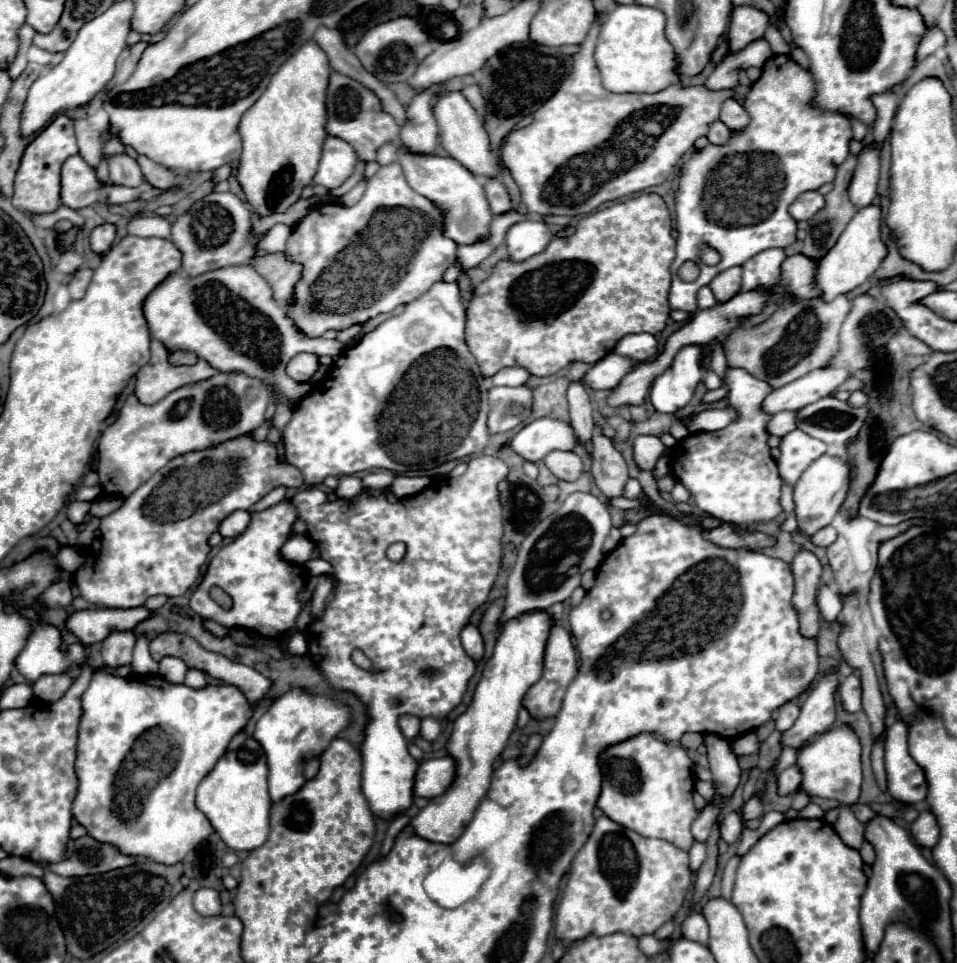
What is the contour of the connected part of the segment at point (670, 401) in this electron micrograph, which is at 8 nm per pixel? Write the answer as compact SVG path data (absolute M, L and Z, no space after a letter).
M697 345L683 347L675 355L673 365L653 381L649 399L659 413L677 413L691 401L693 391L705 373L701 367L703 353L705 349Z

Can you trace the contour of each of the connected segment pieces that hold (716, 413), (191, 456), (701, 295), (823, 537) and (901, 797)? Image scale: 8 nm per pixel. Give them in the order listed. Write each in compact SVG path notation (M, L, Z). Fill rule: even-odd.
M735 407L725 409L705 409L691 417L683 417L681 423L689 429L689 433L701 433L701 431L719 431L725 429L729 423L733 423L739 417Z
M251 433L171 459L145 485L131 493L115 513L101 519L101 545L97 545L97 541L89 545L85 551L85 563L75 573L81 597L89 603L111 609L133 609L141 607L145 599L153 595L183 595L199 577L199 567L205 563L209 553L207 539L217 531L223 517L237 509L249 509L275 487L295 489L301 485L303 477L299 469L281 461L277 445L257 441Z
M703 287L703 289L699 289L699 293L697 293L697 305L701 307L701 309L707 309L707 307L711 307L711 305L715 305L717 301L715 301L715 295L713 295L713 291L709 289L709 287Z
M829 525L829 527L823 527L819 533L815 533L811 537L811 543L817 545L817 547L829 547L835 539L837 539L837 531Z
M897 719L885 741L885 771L887 771L887 791L899 803L915 805L923 803L927 795L927 783L923 769L913 761L907 751L907 725Z

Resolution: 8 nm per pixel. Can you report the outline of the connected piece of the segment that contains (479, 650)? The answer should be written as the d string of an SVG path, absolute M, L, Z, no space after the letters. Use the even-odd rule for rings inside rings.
M469 623L469 625L465 625L461 629L461 643L463 643L465 653L471 659L475 659L475 661L481 659L481 655L483 655L483 637L481 637L481 633L479 633L479 629L475 625Z

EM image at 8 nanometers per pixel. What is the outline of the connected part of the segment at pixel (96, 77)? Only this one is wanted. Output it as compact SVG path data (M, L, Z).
M115 1L105 13L101 13L99 17L95 17L93 21L85 23L79 29L79 35L71 43L71 47L65 51L63 61L57 67L53 67L49 73L41 75L31 85L27 101L23 105L23 115L21 115L23 135L41 131L61 111L89 103L93 95L101 91L113 79L115 61L119 53L123 51L123 47L127 45L133 9L135 9L133 1Z

